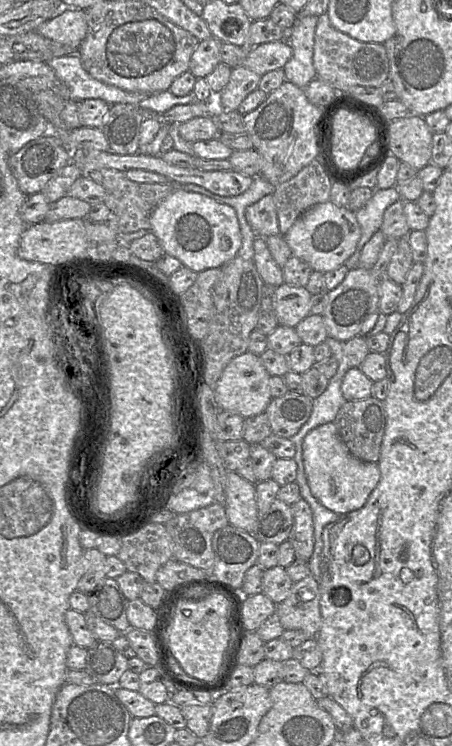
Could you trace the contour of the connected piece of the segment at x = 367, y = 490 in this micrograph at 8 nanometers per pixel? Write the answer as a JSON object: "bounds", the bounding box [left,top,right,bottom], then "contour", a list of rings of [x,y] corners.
{"bounds":[302,422,380,515],"contour":[[[333,422],[319,425],[306,434],[302,443],[302,460],[312,495],[338,515],[346,515],[363,507],[380,481],[378,464],[355,458],[341,440]]]}

